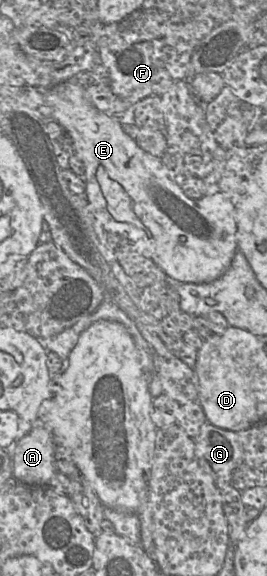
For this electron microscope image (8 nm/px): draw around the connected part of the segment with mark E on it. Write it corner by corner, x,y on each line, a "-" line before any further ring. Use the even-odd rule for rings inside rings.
74,80
63,83
54,89
46,90
44,104
41,112
49,110
52,119
57,121
67,132
73,143
74,153
85,166
85,192
84,196
89,204
89,211
97,221
97,225
104,231
118,233
126,237
136,250
143,256
150,258
167,275
168,280
174,283
209,283
220,278
230,267
232,259
237,251
237,221
235,206
237,196
229,196
223,192
212,195
204,195
199,199
192,199
185,195
181,186
169,175
160,158
154,157
139,147
135,139
127,135
122,124
112,116
97,110
85,97
85,87

